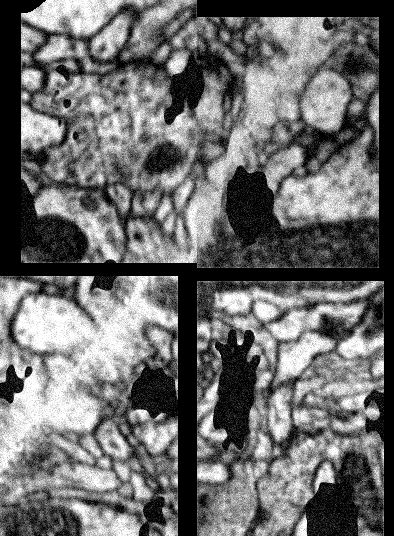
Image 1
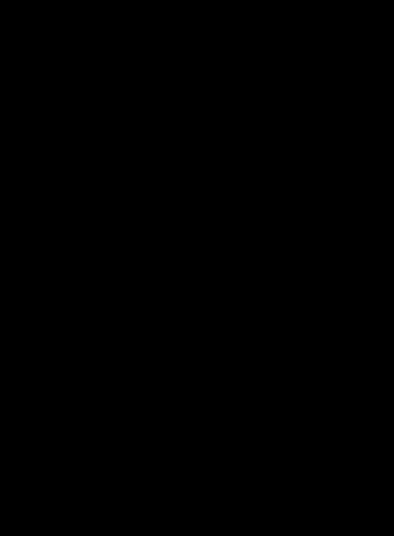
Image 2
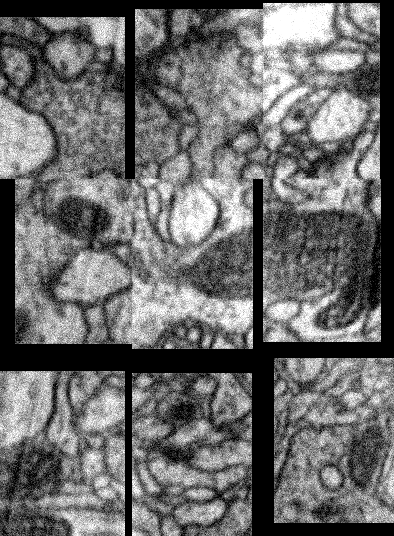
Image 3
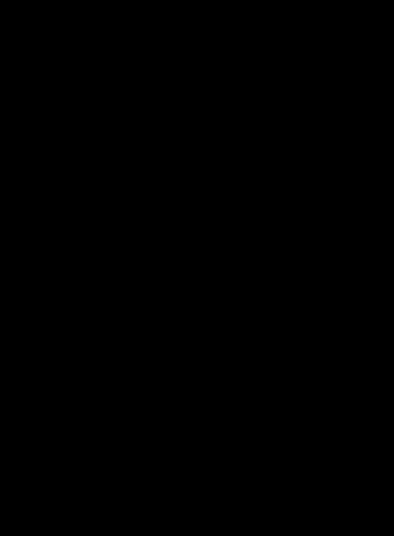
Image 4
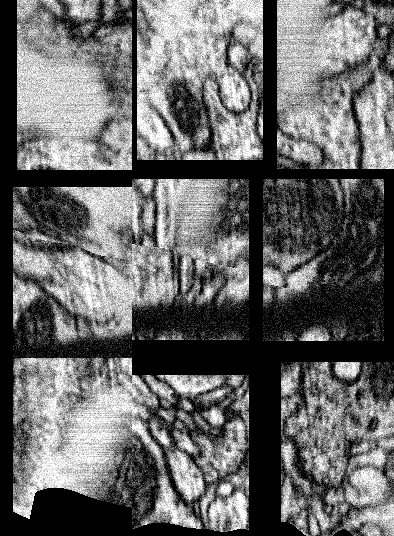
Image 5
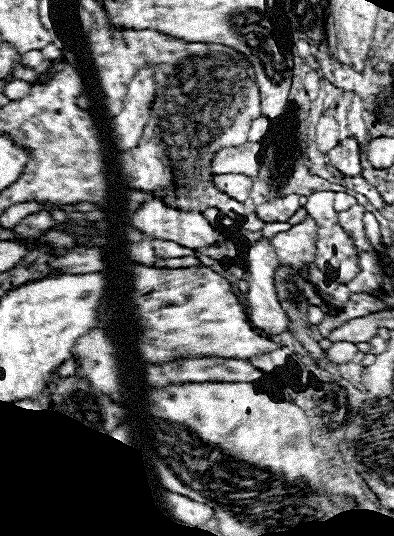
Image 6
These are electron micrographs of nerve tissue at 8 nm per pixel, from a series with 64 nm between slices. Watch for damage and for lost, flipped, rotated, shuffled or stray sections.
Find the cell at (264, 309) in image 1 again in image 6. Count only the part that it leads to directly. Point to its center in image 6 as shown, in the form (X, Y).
(260, 126)

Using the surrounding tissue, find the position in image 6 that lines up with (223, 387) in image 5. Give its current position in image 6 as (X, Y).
(370, 234)

